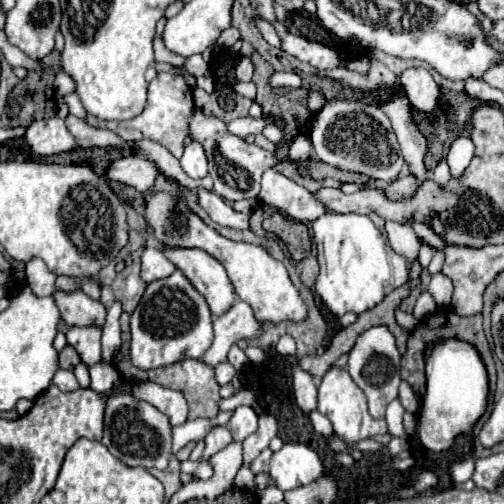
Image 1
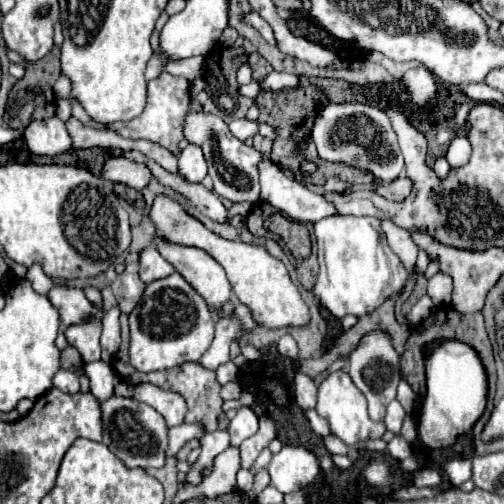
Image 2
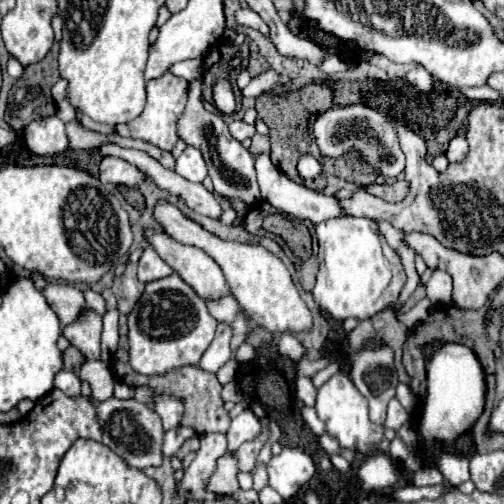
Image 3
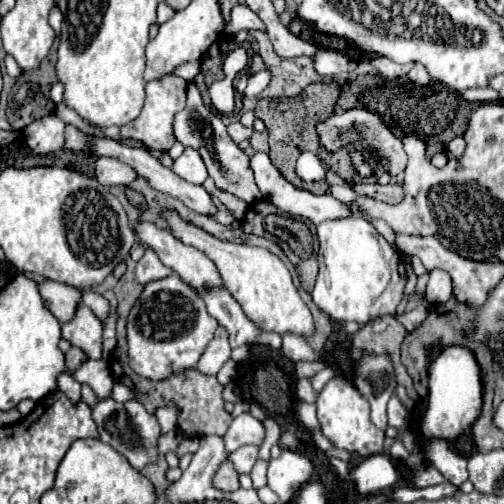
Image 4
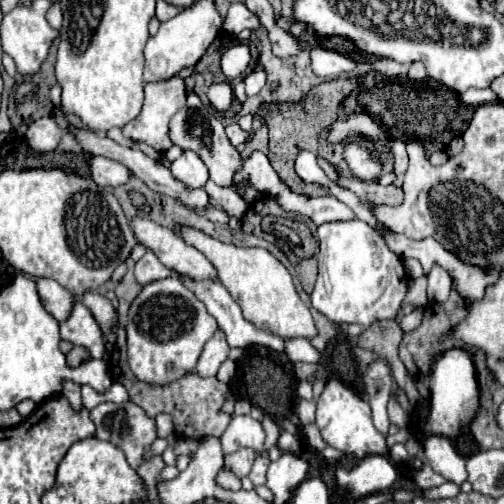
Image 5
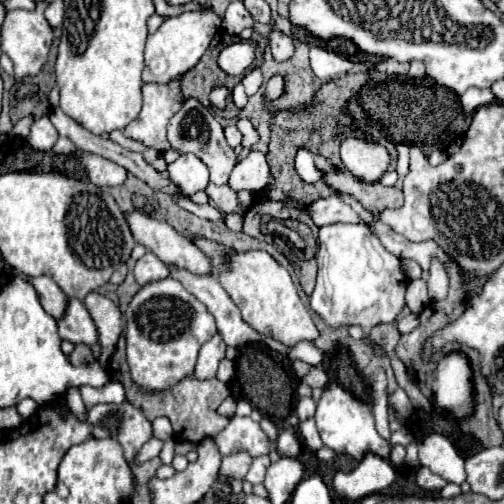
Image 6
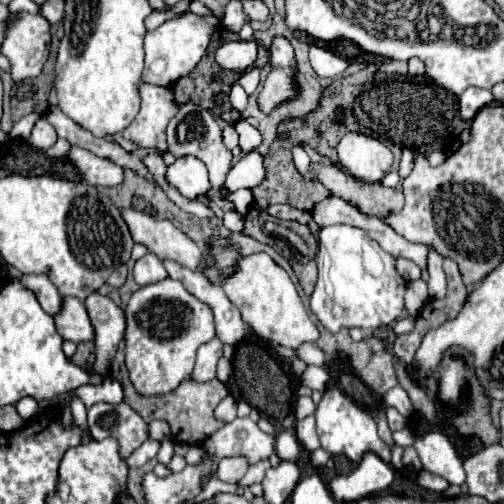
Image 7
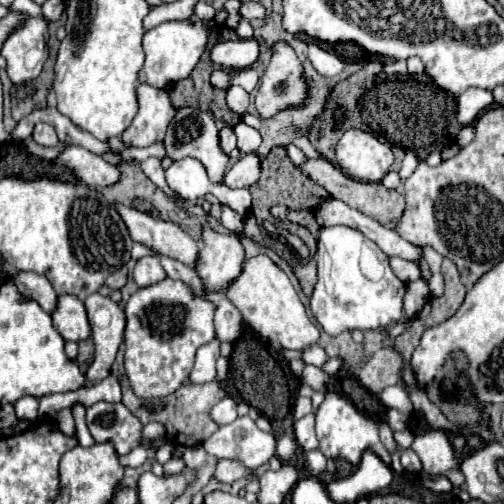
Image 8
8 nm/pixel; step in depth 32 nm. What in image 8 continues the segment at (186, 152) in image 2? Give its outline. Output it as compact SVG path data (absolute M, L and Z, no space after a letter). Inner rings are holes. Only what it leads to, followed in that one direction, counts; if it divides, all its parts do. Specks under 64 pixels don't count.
M184 158L172 162L172 166L166 170L166 182L172 190L178 192L180 198L188 202L204 198L208 192L212 192L206 168L196 158Z

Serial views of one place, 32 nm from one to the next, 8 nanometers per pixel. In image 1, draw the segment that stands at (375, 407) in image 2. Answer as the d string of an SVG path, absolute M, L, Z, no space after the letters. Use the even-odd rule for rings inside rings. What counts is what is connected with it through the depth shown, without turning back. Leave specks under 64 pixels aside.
M372 326L366 332L362 332L350 350L348 360L348 372L354 378L354 382L364 390L368 398L368 408L374 418L382 418L386 412L386 406L398 396L398 386L402 382L400 378L400 352L396 348L396 338L390 332L388 326Z

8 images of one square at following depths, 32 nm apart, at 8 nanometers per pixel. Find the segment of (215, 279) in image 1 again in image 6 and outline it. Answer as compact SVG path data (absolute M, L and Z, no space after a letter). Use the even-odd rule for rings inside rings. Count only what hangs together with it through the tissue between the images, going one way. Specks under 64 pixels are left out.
M132 212L128 216L134 240L154 252L164 264L172 264L180 270L188 270L196 276L210 276L210 260L182 234L178 234L166 222L152 220L142 212Z

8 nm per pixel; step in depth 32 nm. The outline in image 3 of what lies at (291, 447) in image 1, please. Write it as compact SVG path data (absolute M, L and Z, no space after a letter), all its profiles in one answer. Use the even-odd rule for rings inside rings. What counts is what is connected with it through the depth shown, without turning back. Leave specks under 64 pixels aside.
M282 448L278 456L272 456L268 464L270 486L280 492L282 498L298 494L316 474L316 462L302 448Z

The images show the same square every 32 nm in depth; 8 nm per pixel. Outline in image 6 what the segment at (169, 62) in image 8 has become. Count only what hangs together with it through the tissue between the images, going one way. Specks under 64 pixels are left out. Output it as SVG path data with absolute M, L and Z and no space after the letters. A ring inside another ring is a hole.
M200 4L200 10L182 12L176 18L164 20L162 26L154 34L150 34L146 40L146 52L144 52L146 68L144 68L142 80L164 84L192 70L198 64L198 60L204 56L216 32L220 30L220 24L222 24L222 18L216 16L216 12L212 12L208 4Z

